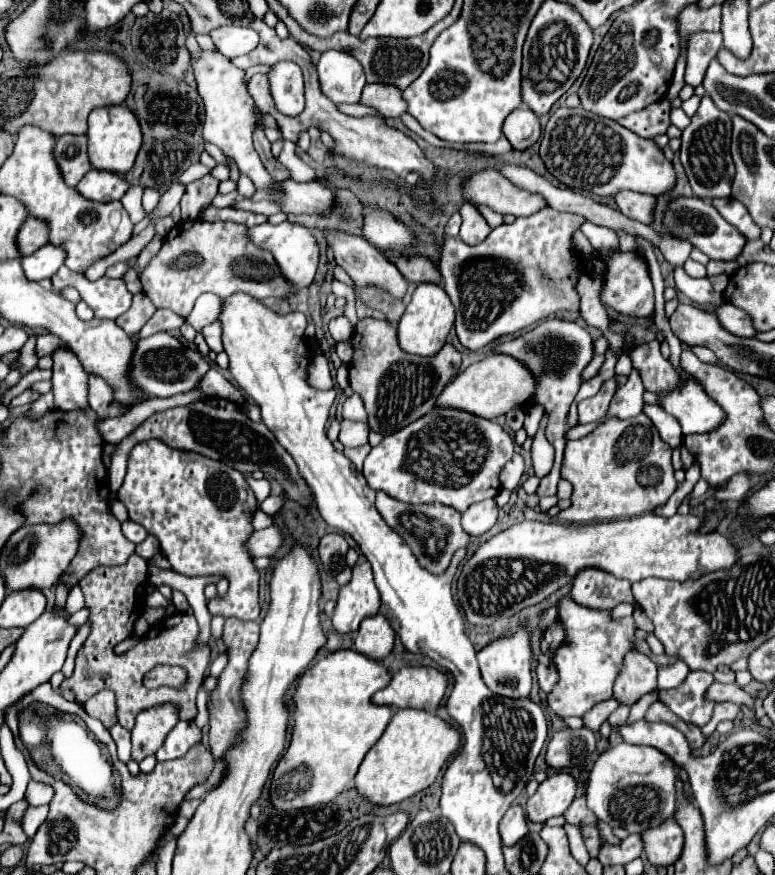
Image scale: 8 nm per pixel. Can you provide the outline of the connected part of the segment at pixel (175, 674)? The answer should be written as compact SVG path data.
M158 665L149 671L144 677L144 685L148 689L158 688L165 685L182 685L186 681L186 671L182 667Z

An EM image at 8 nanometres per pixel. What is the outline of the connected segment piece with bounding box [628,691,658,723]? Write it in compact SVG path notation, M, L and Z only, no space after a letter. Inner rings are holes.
M652 691L652 693L648 693L648 695L644 695L634 707L632 707L632 711L630 711L630 717L628 717L628 723L630 721L638 721L638 719L644 719L644 713L648 711L648 707L652 705L652 703L656 703L656 699L658 699L658 691Z

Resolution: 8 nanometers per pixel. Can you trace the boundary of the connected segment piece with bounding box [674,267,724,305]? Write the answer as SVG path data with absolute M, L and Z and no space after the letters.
M682 267L674 269L674 281L676 281L676 289L686 295L688 299L692 299L694 303L700 305L720 305L724 303L724 297L720 293L716 293L708 281L708 277L704 279L692 279L684 273Z

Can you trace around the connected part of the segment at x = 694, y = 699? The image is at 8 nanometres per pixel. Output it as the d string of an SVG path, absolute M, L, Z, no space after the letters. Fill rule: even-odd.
M692 671L680 687L660 691L660 701L666 703L680 719L702 727L710 721L714 707L714 703L704 699L704 693L712 681L712 673Z

